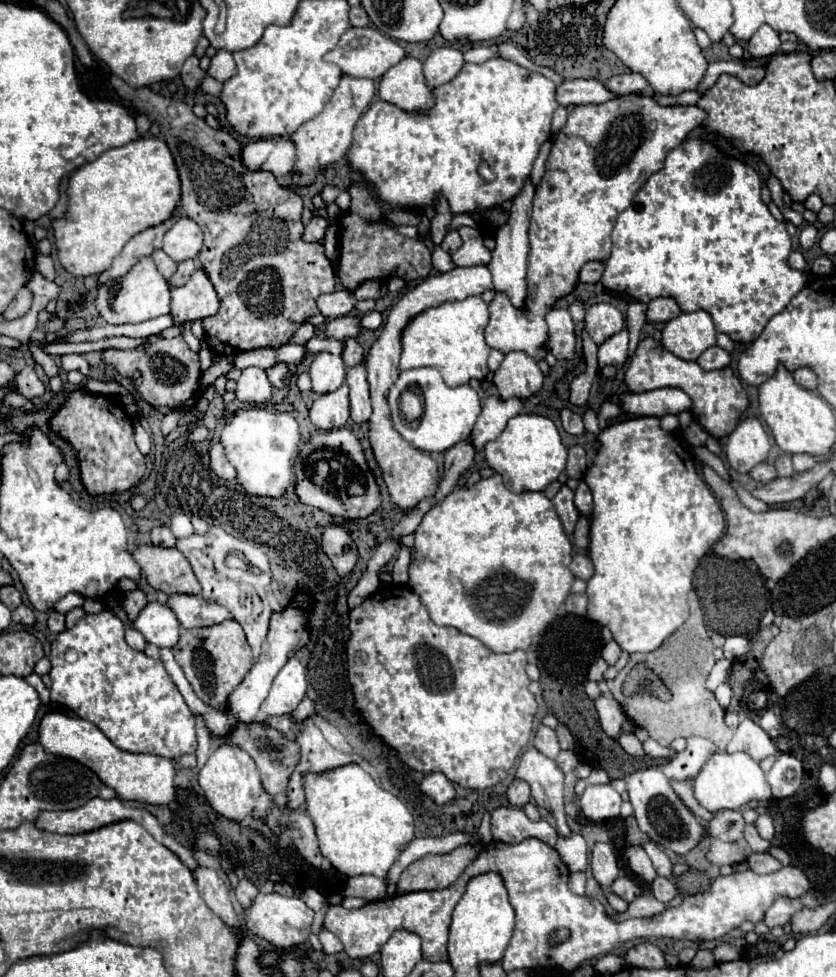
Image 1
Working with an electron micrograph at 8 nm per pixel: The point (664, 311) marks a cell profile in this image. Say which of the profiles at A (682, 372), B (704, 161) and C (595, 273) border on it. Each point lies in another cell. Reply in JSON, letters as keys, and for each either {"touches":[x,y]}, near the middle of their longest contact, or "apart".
{"A":"apart","B":{"touches":[669,297]},"C":"apart"}

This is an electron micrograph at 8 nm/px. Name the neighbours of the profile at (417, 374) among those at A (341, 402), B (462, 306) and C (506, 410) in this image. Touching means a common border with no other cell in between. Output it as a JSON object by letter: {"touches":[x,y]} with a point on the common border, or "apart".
{"A":"apart","B":{"touches":[439,373]},"C":{"touches":[477,416]}}

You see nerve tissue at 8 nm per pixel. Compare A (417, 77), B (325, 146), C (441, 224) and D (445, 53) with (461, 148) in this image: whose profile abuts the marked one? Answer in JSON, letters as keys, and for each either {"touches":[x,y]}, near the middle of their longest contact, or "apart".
{"A":{"touches":[404,109]},"B":{"touches":[355,124]},"C":{"touches":[446,202]},"D":{"touches":[450,79]}}

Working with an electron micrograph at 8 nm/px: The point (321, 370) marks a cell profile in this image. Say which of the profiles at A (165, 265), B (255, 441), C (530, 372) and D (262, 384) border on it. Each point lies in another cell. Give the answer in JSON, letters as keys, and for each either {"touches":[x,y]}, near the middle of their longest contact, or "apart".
{"A":"apart","B":"apart","C":"apart","D":"apart"}

